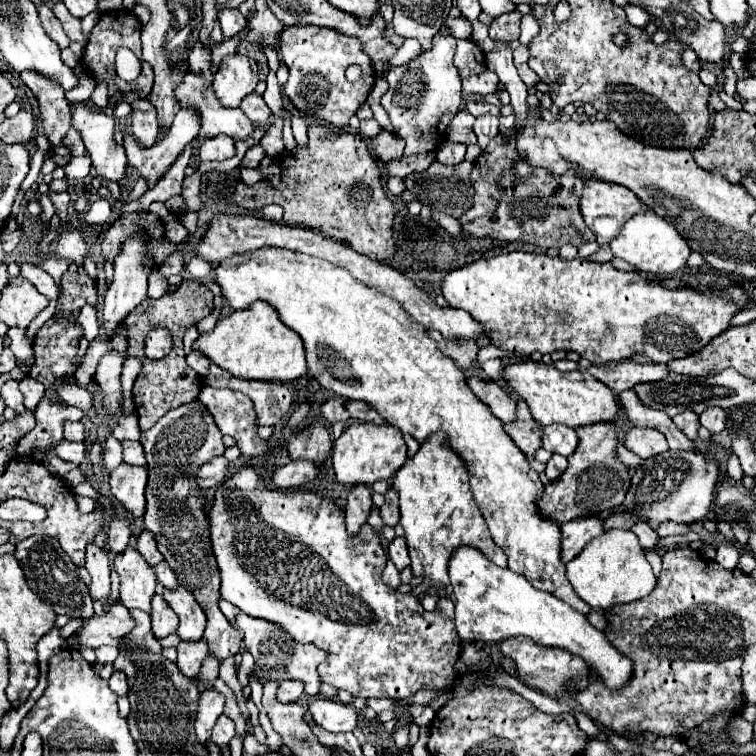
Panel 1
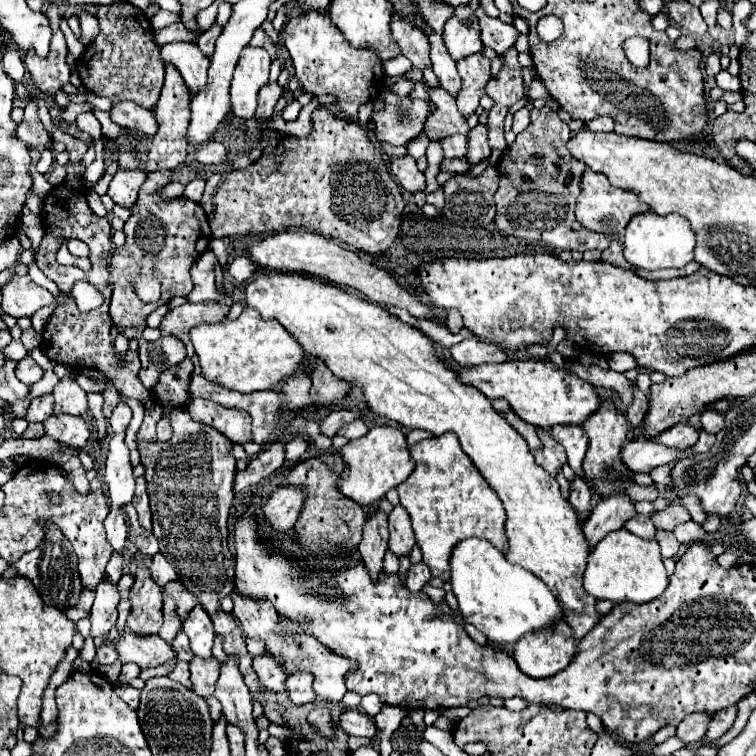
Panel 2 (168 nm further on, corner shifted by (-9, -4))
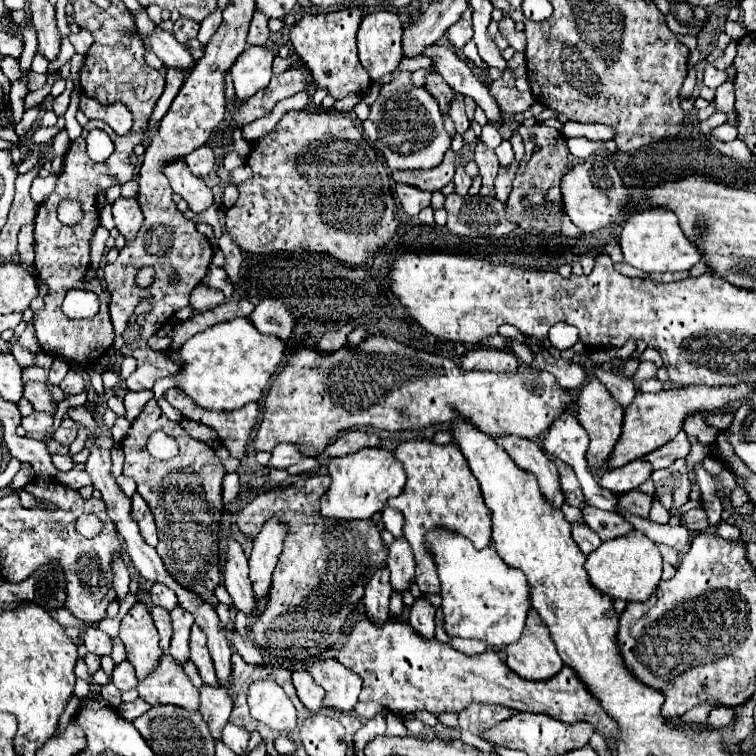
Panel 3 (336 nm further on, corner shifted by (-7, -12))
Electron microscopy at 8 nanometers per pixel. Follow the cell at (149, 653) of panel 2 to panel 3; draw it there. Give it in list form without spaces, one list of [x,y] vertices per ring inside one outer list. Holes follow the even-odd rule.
[[[168,654],[162,656],[158,668],[138,682],[138,698],[150,706],[172,704],[186,710],[198,710],[198,688],[188,680],[182,666],[178,666]]]

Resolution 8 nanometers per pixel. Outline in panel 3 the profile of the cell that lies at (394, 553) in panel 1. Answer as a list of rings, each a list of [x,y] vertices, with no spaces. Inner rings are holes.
[[[418,598],[410,608],[410,626],[422,638],[434,638],[434,614],[436,610],[426,602],[426,598]]]

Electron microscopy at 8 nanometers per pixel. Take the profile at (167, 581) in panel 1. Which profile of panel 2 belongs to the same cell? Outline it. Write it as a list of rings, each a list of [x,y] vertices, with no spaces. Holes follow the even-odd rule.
[[[174,580],[172,584],[168,584],[168,588],[164,590],[168,596],[172,596],[176,600],[176,610],[178,610],[178,616],[184,620],[188,616],[188,612],[198,604],[196,596],[192,596],[178,580]]]

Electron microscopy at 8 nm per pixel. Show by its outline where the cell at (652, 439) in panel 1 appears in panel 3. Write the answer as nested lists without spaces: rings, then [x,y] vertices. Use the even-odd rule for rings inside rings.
[[[634,460],[622,468],[602,472],[598,476],[600,488],[612,492],[612,494],[626,494],[634,488],[638,488],[642,482],[646,482],[652,474],[652,466],[646,460]]]

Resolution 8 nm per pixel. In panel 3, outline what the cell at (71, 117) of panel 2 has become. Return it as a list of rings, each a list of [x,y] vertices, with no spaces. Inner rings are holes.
[[[65,129],[60,130],[54,137],[52,153],[54,156],[64,156],[69,147],[70,139]]]

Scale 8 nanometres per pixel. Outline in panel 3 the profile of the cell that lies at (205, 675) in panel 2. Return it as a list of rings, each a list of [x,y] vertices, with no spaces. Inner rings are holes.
[[[202,686],[200,690],[200,714],[206,720],[210,734],[214,740],[222,738],[222,728],[228,724],[232,712],[232,698],[228,696],[226,688],[218,686]]]

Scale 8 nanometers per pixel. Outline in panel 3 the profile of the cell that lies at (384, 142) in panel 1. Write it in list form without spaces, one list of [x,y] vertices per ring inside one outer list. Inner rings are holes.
[[[398,184],[394,192],[396,192],[396,198],[398,198],[400,206],[404,208],[404,212],[408,216],[416,216],[420,210],[424,210],[424,208],[430,206],[432,192],[428,192],[428,190],[418,190],[414,186]]]

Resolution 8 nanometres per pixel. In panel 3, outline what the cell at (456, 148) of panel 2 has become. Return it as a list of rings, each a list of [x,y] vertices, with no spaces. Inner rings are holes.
[[[458,166],[456,168],[456,176],[454,176],[454,192],[466,196],[468,190],[470,190],[470,186],[472,186],[472,178],[466,174],[464,166]]]

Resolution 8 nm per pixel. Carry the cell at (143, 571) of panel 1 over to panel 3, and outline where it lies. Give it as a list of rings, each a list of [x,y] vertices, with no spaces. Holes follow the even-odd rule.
[[[136,602],[120,622],[120,640],[126,646],[128,662],[136,670],[136,678],[142,680],[158,666],[162,650],[158,646],[158,632],[154,628],[150,610],[146,604]]]

